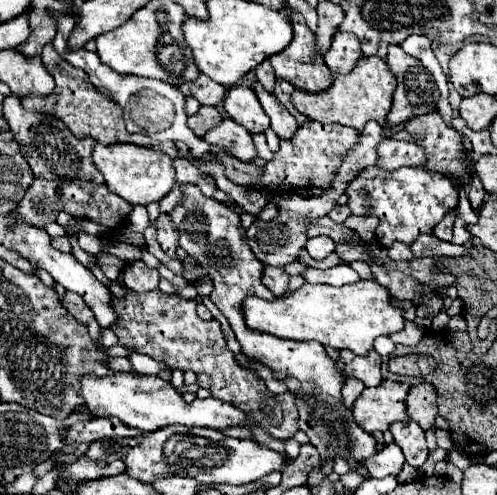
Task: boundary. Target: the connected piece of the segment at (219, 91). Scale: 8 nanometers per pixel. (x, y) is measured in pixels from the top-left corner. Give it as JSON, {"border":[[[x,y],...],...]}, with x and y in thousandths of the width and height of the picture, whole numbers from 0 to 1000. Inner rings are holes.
{"border":[[[400,152],[396,164],[388,168],[368,168],[360,172],[360,180],[368,184],[372,196],[392,196],[404,212],[437,212],[453,200],[453,176],[433,168],[429,160],[421,160],[416,152]]]}

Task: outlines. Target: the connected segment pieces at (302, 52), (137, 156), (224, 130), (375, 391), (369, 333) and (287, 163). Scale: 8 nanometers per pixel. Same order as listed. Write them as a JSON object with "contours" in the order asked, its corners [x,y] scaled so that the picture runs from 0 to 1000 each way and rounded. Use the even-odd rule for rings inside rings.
{"contours":[[[[565,18],[573,26],[586,26],[586,46],[590,46],[590,63],[594,63],[594,75],[586,83],[581,95],[573,95],[561,111],[549,111],[541,123],[553,139],[553,156],[557,160],[577,160],[594,180],[606,180],[606,184],[618,184],[618,188],[642,188],[658,176],[666,176],[670,168],[670,152],[666,143],[658,139],[658,131],[650,127],[650,115],[634,111],[634,67],[622,63],[622,55],[610,46],[610,34],[602,26],[594,26],[590,18]]],[[[195,289],[187,301],[187,329],[207,349],[219,386],[235,390],[264,414],[296,418],[308,406],[324,406],[356,370],[348,321],[340,313],[264,289],[235,289],[235,293]]],[[[449,240],[433,261],[416,265],[408,281],[421,293],[437,293],[449,309],[489,329],[505,329],[517,317],[517,301],[509,293],[505,269],[493,257],[477,253],[469,240]]],[[[771,770],[763,782],[734,786],[710,818],[710,838],[734,871],[779,871],[795,851],[823,851],[815,802],[823,778]]],[[[718,568],[690,580],[618,572],[581,600],[557,600],[545,612],[505,596],[489,612],[489,632],[497,661],[513,669],[594,689],[642,689],[650,701],[706,705],[714,717],[738,717],[759,681],[799,673],[815,653],[811,624],[791,616],[783,584],[759,568]]],[[[622,244],[602,257],[598,273],[586,285],[565,285],[565,301],[553,309],[549,325],[529,337],[525,374],[545,386],[581,386],[598,378],[666,378],[666,362],[686,333],[698,305],[714,293],[722,265],[690,253],[654,253],[642,244]]]]}

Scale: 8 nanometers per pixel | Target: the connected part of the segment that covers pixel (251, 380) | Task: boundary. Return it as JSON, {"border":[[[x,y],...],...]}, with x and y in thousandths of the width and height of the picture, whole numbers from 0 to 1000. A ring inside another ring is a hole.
{"border":[[[320,584],[300,592],[256,588],[252,604],[227,604],[227,620],[239,632],[239,648],[223,665],[243,697],[268,701],[276,713],[300,717],[344,745],[388,749],[396,758],[396,778],[421,786],[425,802],[481,822],[549,883],[581,887],[594,879],[602,867],[594,798],[545,798],[513,749],[481,741],[469,713],[457,705],[441,648],[400,644],[392,608],[332,596]]]}

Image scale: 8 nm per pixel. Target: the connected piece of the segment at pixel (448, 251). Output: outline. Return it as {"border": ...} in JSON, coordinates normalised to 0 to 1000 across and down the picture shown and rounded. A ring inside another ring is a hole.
{"border":[[[843,475],[843,483],[827,495],[835,519],[932,519],[944,507],[932,495],[911,495],[875,483],[871,475]]]}

